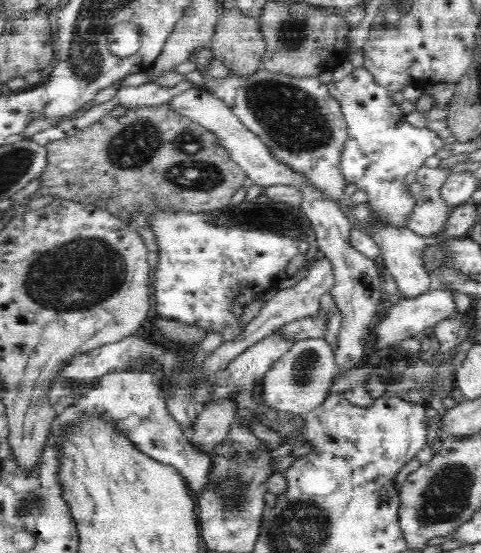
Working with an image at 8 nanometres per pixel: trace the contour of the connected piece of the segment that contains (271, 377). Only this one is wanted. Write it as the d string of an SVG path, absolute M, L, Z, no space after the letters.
M313 337L313 338L304 338L299 339L294 346L287 352L287 355L284 355L282 358L279 358L277 362L275 362L274 367L265 374L263 378L263 401L265 401L265 404L267 406L271 406L272 408L275 408L276 410L283 410L287 412L292 412L295 414L302 414L307 413L314 408L317 408L324 400L325 400L325 391L327 390L327 387L331 384L331 379L333 378L333 375L338 372L337 363L335 361L335 357L333 356L333 352L331 347L329 346L329 343L325 341L324 338L321 337Z

